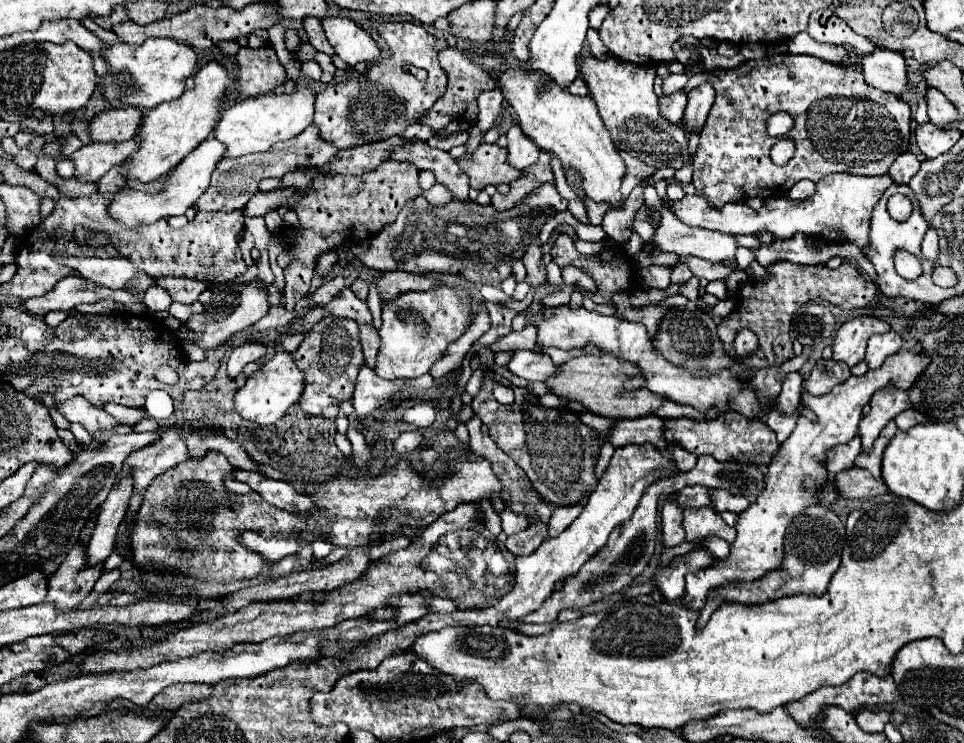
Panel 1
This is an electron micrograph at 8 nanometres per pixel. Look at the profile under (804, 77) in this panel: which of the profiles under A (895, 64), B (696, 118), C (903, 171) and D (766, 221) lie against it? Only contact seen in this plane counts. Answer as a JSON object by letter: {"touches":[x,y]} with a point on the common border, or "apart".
{"A":{"touches":[877,87]},"B":{"touches":[711,107]},"C":{"touches":[895,159]},"D":{"touches":[851,174]}}

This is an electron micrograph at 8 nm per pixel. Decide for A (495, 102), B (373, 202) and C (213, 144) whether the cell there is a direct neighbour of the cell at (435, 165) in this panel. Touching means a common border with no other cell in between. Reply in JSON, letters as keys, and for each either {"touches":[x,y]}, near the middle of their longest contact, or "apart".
{"A":"apart","B":{"touches":[406,161]},"C":"apart"}

